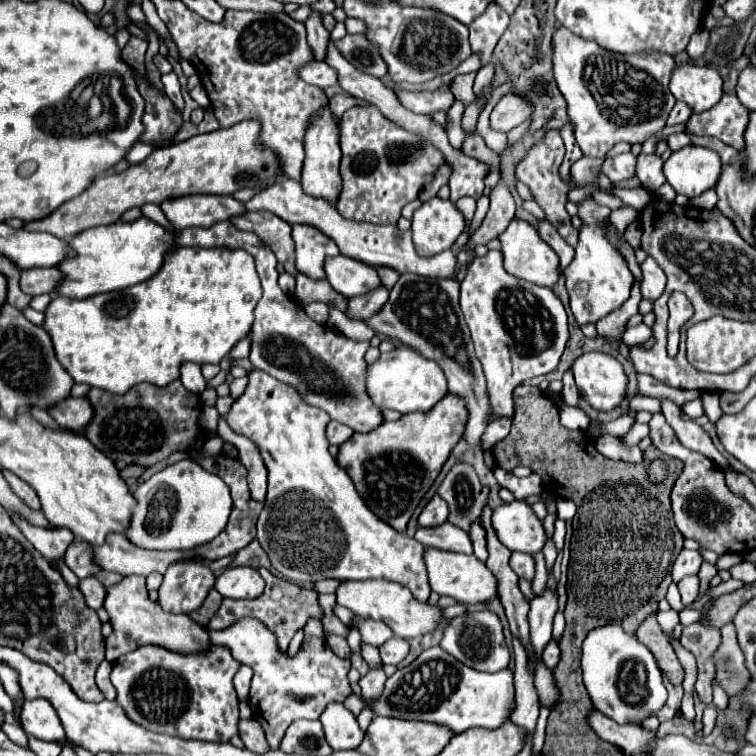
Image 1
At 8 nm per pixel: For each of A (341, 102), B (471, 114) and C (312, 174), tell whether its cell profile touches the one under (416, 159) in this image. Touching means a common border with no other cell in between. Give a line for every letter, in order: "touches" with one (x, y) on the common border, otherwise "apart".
A: touches (346, 111)
B: apart
C: touches (339, 164)

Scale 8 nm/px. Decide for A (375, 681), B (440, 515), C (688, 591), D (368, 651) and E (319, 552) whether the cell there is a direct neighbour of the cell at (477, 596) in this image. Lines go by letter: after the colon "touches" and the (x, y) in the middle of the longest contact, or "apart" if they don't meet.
A: apart
B: apart
C: apart
D: apart
E: touches (426, 570)

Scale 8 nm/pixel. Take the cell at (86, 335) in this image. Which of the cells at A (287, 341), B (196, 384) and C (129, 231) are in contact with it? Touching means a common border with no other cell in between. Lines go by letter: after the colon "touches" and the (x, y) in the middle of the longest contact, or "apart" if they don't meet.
A: touches (254, 265)
B: touches (186, 361)
C: touches (119, 289)

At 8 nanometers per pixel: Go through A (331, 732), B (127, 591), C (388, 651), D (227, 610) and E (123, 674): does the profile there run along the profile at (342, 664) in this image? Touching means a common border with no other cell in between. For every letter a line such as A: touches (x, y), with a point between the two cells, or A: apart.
A: touches (328, 704)
B: touches (209, 638)
C: apart
D: touches (259, 620)
E: touches (229, 650)

